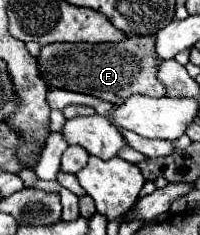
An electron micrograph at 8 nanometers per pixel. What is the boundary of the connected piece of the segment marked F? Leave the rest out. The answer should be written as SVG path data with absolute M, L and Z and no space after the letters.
M135 35L133 49L129 49L129 43L51 43L41 47L37 65L47 87L93 95L109 103L123 103L133 93L147 97L165 95L165 87L157 79L159 61L153 37Z

